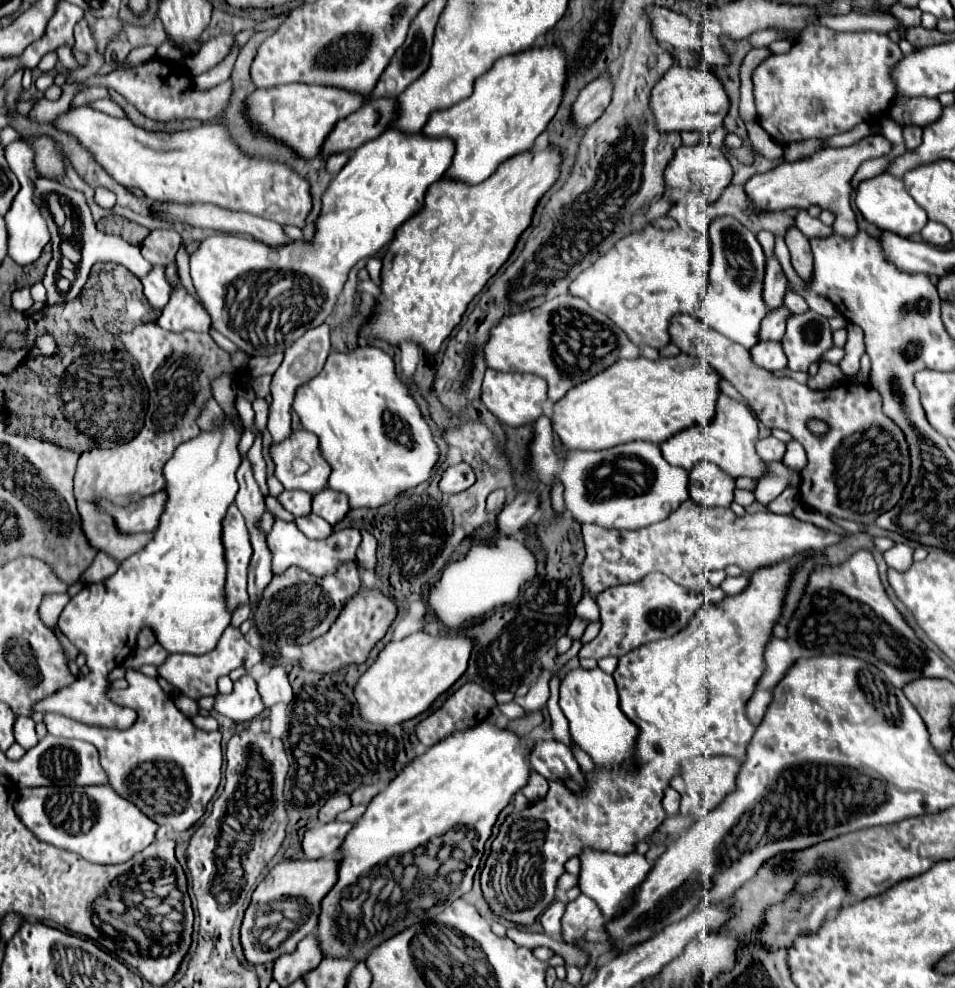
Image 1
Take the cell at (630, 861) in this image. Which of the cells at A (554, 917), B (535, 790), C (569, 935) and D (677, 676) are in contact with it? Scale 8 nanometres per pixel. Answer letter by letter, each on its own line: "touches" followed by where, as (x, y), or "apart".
A: apart
B: apart
C: touches (596, 905)
D: touches (607, 852)

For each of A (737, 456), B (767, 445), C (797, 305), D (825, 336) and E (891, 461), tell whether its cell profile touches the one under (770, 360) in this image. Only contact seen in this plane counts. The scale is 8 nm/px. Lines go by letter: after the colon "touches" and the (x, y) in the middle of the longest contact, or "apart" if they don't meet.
A: apart
B: apart
C: apart
D: touches (784, 353)
E: touches (756, 364)

